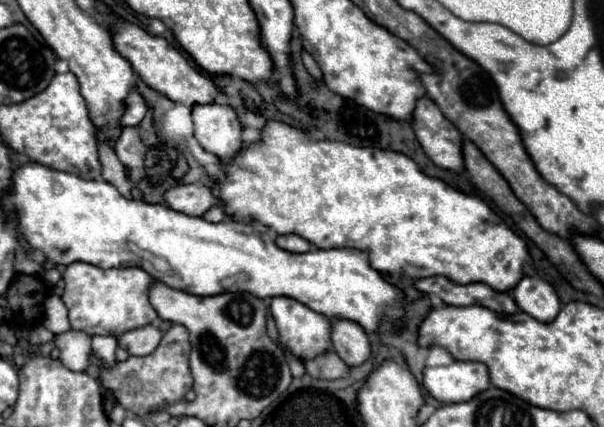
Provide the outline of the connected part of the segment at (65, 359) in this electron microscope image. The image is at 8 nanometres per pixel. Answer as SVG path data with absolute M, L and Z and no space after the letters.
M66 331L56 335L60 361L72 371L86 371L90 359L90 335L84 331Z

